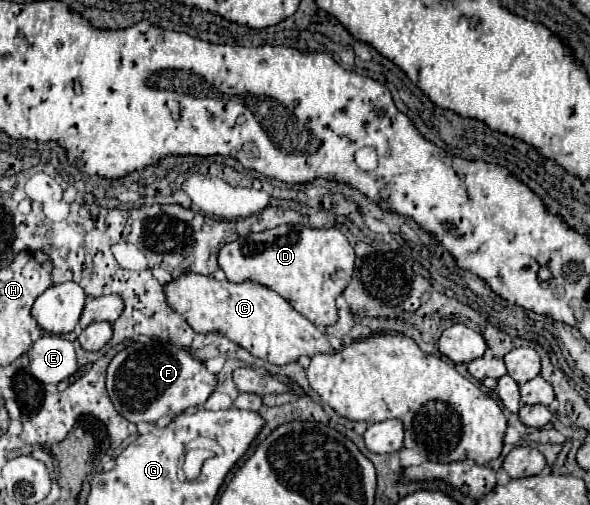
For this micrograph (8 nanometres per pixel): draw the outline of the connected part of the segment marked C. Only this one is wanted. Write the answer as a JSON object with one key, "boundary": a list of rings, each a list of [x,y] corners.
{"boundary":[[[185,272],[165,286],[165,294],[169,306],[183,314],[195,332],[219,332],[253,356],[271,364],[283,366],[297,362],[301,356],[335,354],[335,348],[327,342],[325,334],[267,286],[255,282],[221,282],[213,276]]]}

